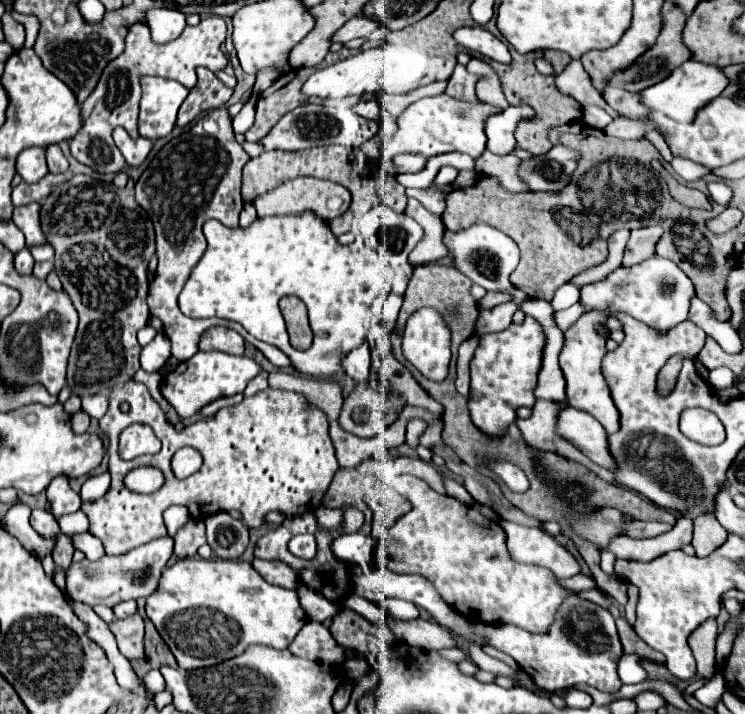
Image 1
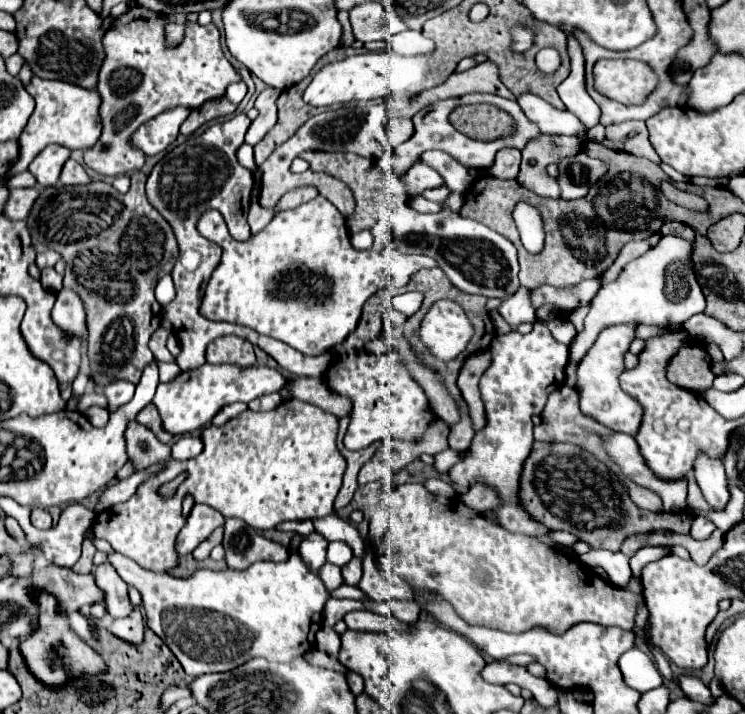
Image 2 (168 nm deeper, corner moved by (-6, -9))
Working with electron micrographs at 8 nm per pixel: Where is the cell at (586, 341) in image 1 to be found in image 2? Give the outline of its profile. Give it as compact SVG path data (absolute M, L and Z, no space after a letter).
M630 322L630 324L618 324L602 330L594 346L580 360L575 385L576 390L580 392L580 410L586 416L596 418L600 424L606 424L616 432L624 432L632 436L640 428L642 406L620 388L618 376L624 372L624 354L628 352L632 340L636 338L636 328L638 328L638 322Z

